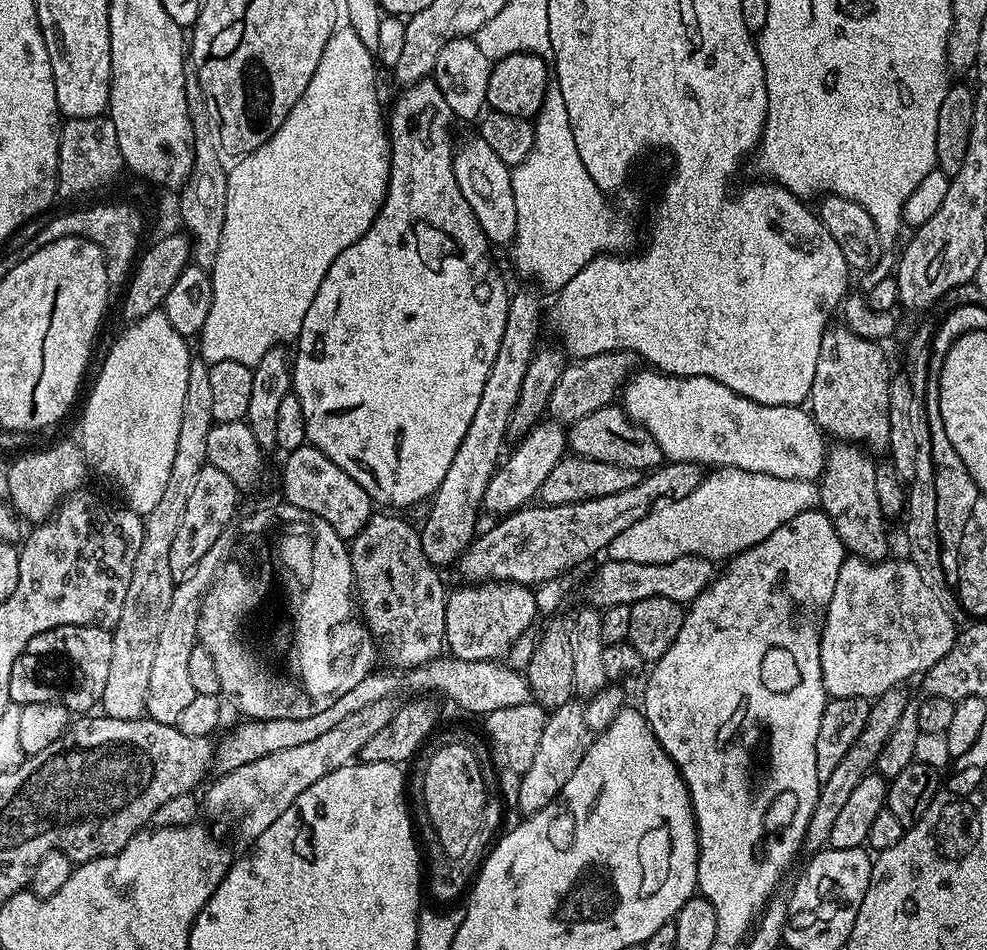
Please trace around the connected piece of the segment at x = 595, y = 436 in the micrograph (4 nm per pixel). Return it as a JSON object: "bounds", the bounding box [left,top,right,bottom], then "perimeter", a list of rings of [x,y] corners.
{"bounds":[567,406,665,470],"perimeter":[[[620,406],[599,408],[586,414],[581,420],[575,421],[567,429],[567,433],[568,448],[575,455],[587,460],[610,462],[637,470],[651,470],[665,459],[658,442],[654,440],[647,429],[633,421]]]}

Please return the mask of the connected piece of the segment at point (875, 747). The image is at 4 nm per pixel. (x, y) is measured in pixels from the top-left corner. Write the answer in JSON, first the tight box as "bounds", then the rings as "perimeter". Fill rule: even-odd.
{"bounds":[802,687,910,854],"perimeter":[[[899,687],[891,688],[871,701],[870,718],[866,718],[866,726],[862,734],[858,734],[854,746],[850,746],[849,752],[842,758],[842,762],[838,762],[838,767],[831,772],[830,778],[822,781],[818,802],[814,802],[814,814],[804,835],[802,848],[805,853],[815,854],[828,844],[830,830],[834,827],[834,818],[838,818],[844,803],[854,791],[854,786],[858,786],[858,782],[862,782],[862,778],[875,769],[876,759],[882,746],[886,746],[890,734],[894,734],[894,726],[898,726],[898,718],[902,718],[902,714],[910,707],[910,700],[907,700],[900,691]]]}

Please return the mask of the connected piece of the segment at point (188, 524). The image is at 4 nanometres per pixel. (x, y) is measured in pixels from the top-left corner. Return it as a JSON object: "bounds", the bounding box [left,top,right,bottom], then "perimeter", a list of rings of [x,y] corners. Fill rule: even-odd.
{"bounds":[170,466,238,582],"perimeter":[[[209,466],[202,470],[202,474],[198,474],[198,482],[182,514],[182,523],[178,525],[178,534],[170,546],[170,570],[175,580],[179,582],[188,577],[198,562],[202,562],[206,550],[218,542],[218,538],[229,527],[228,523],[237,519],[236,495],[238,489],[235,482],[222,470]]]}

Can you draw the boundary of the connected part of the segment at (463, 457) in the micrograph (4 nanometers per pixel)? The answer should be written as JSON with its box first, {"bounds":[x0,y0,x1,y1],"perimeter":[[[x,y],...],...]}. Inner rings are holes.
{"bounds":[418,291,539,565],"perimeter":[[[513,291],[508,301],[506,330],[502,330],[502,346],[498,346],[498,358],[494,358],[486,386],[482,386],[478,410],[474,410],[474,418],[470,418],[470,430],[466,430],[466,438],[462,438],[462,446],[458,446],[458,454],[454,454],[454,462],[450,462],[446,478],[442,478],[438,490],[432,493],[432,509],[424,525],[418,528],[422,550],[426,550],[426,558],[431,564],[455,565],[477,535],[476,514],[481,513],[486,486],[501,463],[504,440],[509,439],[508,423],[514,414],[514,406],[518,406],[522,378],[526,378],[526,366],[530,366],[532,353],[538,347],[536,331],[539,328],[539,298],[532,292]]]}

